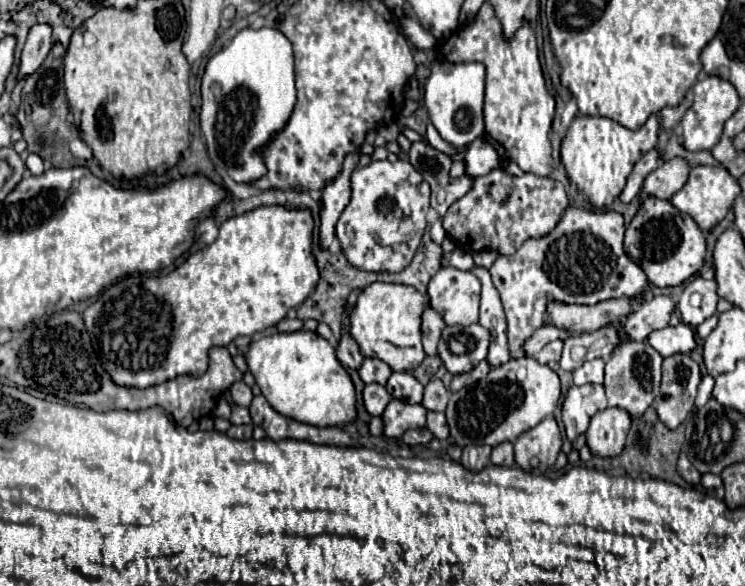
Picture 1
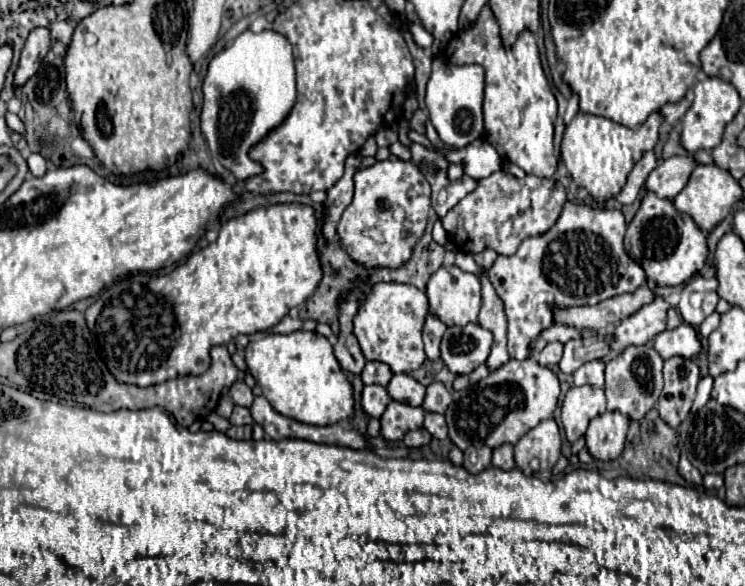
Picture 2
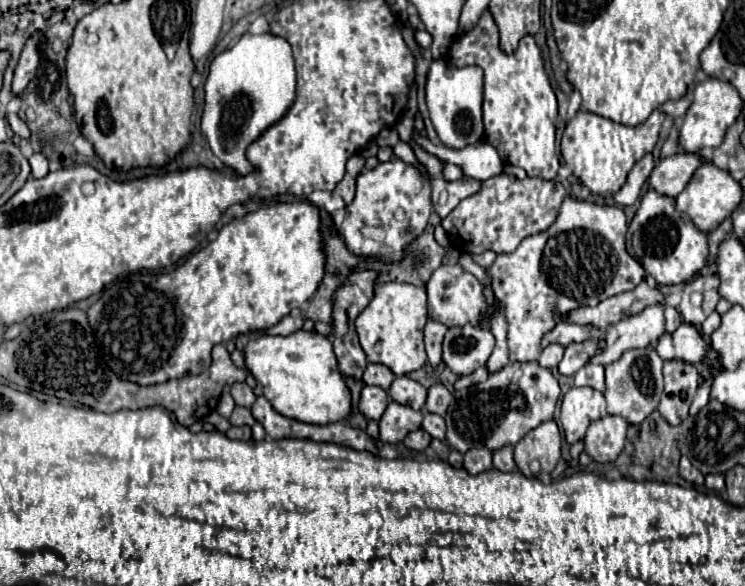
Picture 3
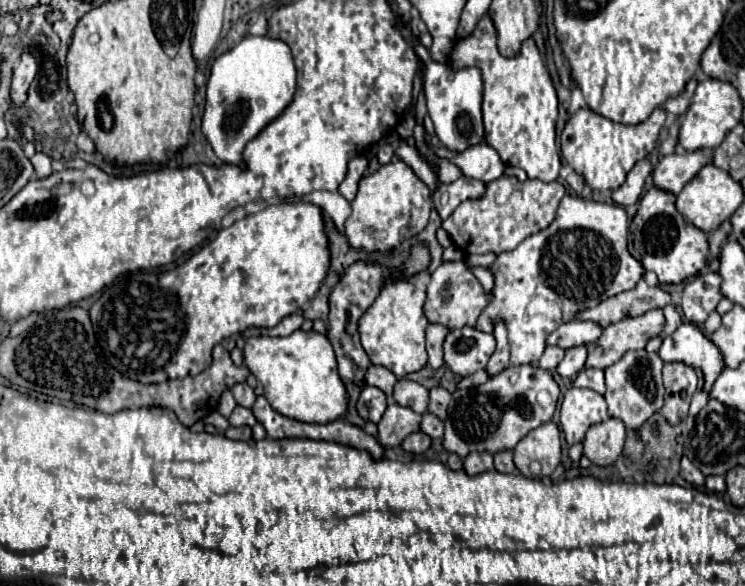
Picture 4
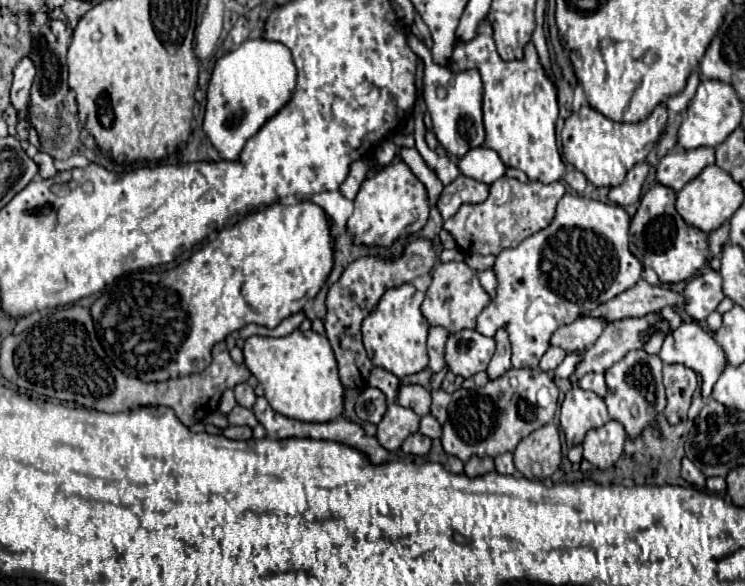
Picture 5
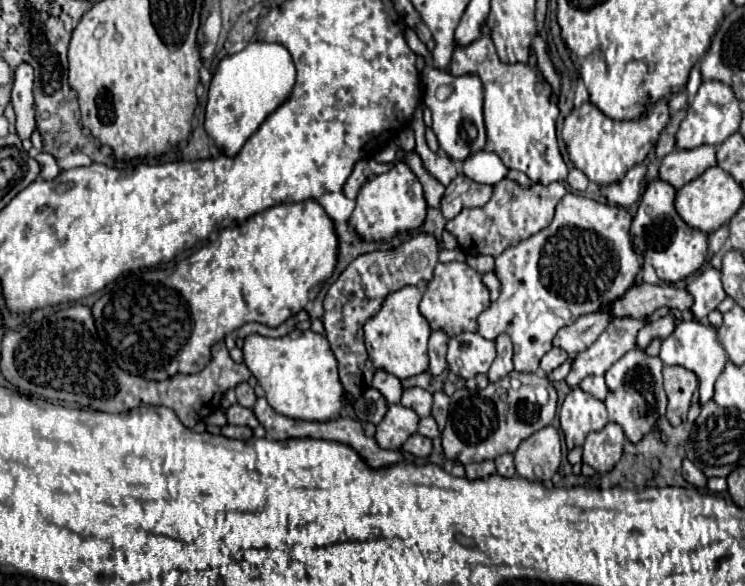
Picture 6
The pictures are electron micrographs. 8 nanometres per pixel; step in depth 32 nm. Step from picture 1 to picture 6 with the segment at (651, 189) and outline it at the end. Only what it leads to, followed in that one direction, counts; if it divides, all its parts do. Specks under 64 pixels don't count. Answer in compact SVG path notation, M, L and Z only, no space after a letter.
M700 146L694 150L674 150L666 158L662 158L658 178L680 190L684 184L688 184L714 164L716 164L714 146Z

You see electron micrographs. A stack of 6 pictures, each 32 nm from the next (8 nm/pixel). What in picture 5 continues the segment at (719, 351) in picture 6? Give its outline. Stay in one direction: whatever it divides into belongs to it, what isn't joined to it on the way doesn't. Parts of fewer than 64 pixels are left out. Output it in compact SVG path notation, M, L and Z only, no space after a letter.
M694 320L682 322L682 324L678 326L678 330L674 330L672 334L668 334L668 336L664 338L664 344L662 344L658 356L660 356L662 362L666 362L666 364L676 364L676 362L678 362L678 364L684 364L684 366L692 368L694 372L702 374L702 396L704 396L704 398L708 398L708 396L712 394L712 386L714 386L714 382L718 380L720 372L722 372L724 366L726 366L726 356L724 356L722 348L714 342L712 334L710 334L702 324L698 324L698 322L694 322Z

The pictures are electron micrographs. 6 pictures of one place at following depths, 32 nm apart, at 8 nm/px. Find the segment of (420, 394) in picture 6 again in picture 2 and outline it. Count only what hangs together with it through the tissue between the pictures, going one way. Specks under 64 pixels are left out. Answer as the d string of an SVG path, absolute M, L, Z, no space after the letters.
M394 374L386 390L394 400L406 402L410 406L422 406L424 392L426 392L426 388L418 380L414 380L410 374Z

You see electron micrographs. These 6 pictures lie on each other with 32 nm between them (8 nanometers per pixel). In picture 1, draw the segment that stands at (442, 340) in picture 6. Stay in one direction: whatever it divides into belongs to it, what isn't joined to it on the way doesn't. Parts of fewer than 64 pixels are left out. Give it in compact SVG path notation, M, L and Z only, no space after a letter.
M426 302L426 308L422 312L422 324L420 324L420 332L422 332L422 344L424 344L424 352L428 356L436 354L436 344L440 340L440 332L444 328L444 320L442 316Z

